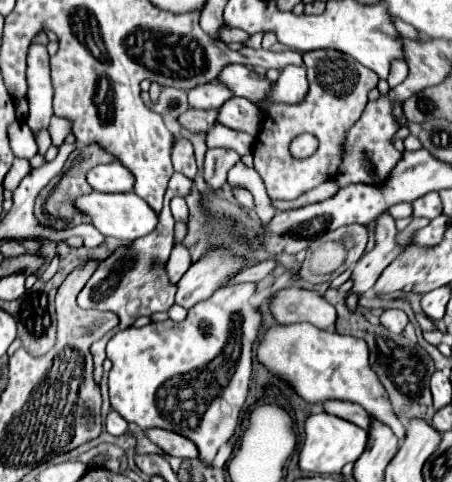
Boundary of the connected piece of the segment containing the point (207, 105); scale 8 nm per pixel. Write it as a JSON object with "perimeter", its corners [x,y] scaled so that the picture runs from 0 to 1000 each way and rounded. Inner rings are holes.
{"perimeter":[[[460,170],[416,191],[416,216],[438,228],[478,228],[504,203],[513,203],[513,191],[496,174],[482,174],[482,170]]]}

